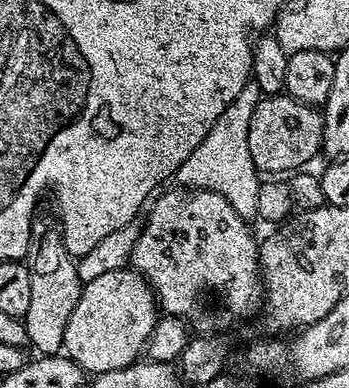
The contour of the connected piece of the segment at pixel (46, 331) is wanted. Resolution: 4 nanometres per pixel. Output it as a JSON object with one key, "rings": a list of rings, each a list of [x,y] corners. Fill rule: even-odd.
{"rings":[[[45,235],[33,247],[28,258],[30,279],[32,280],[32,296],[25,316],[26,341],[38,349],[42,356],[54,356],[62,350],[64,344],[64,328],[68,328],[68,316],[72,316],[72,308],[76,308],[76,300],[80,300],[80,292],[84,283],[78,275],[78,263],[66,250],[66,243],[59,237]]]}

